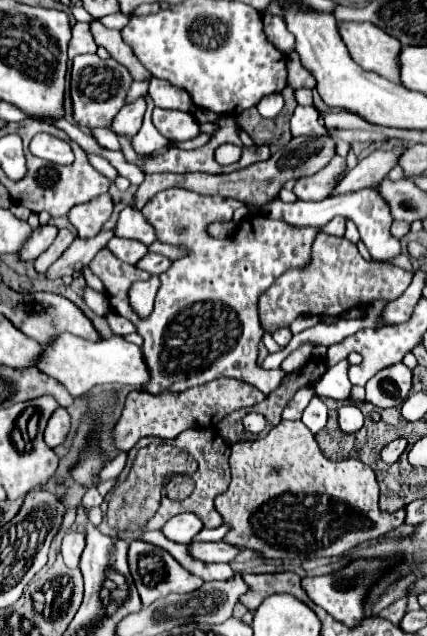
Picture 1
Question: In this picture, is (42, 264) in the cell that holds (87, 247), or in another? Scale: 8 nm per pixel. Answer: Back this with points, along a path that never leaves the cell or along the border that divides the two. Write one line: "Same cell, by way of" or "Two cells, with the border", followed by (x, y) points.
Two cells, with the border (46, 274), (49, 267), (59, 260), (59, 257), (63, 255), (69, 248), (69, 245), (76, 239), (76, 236)

